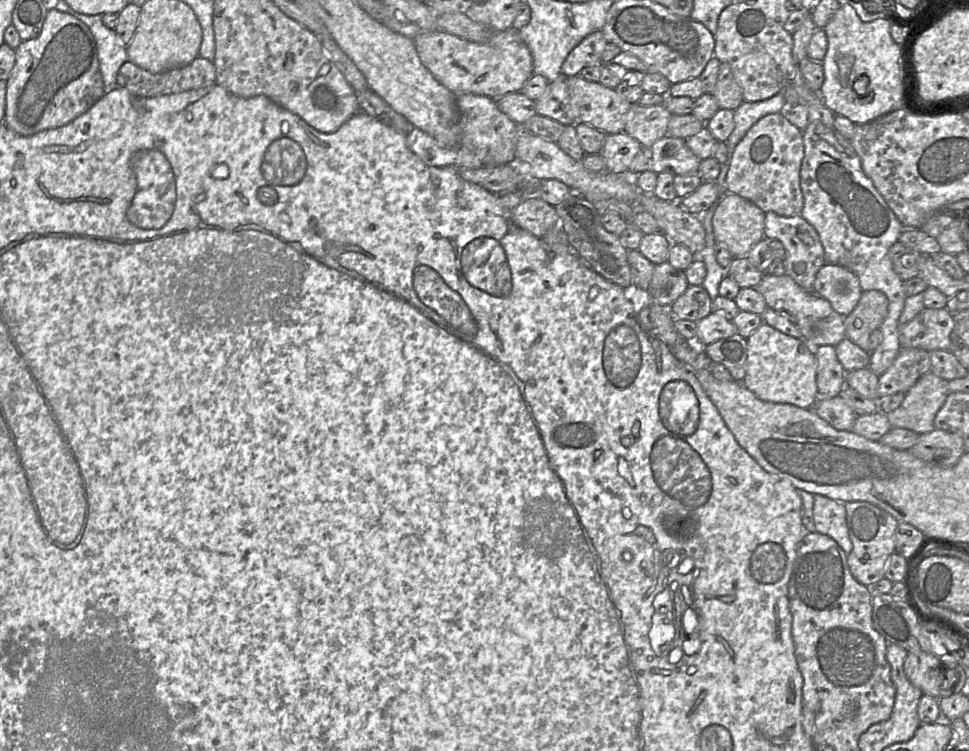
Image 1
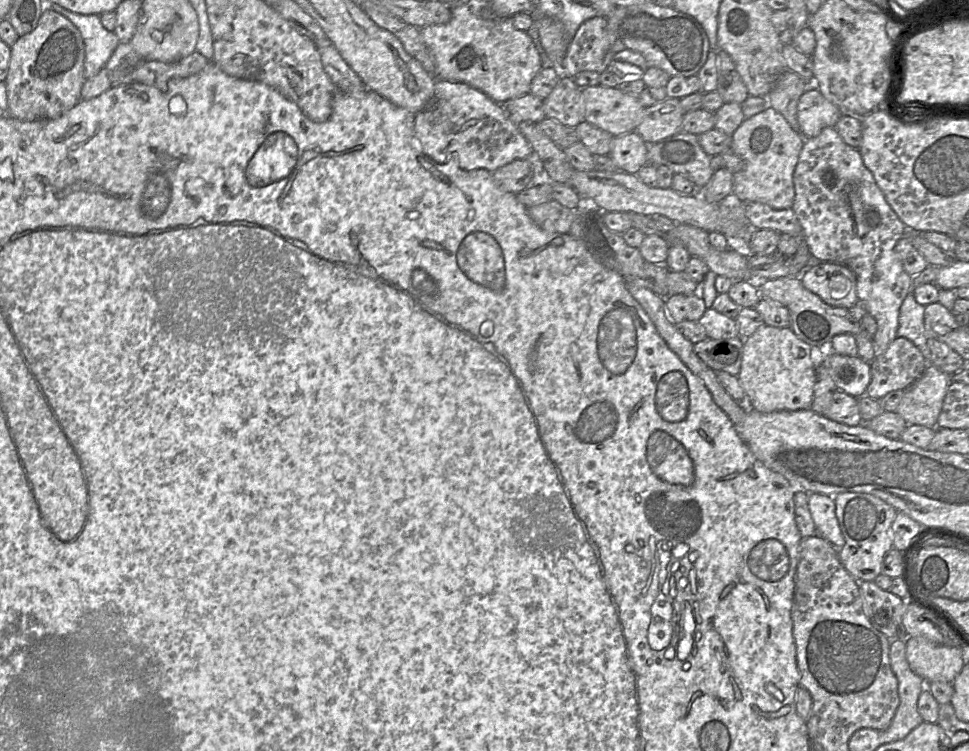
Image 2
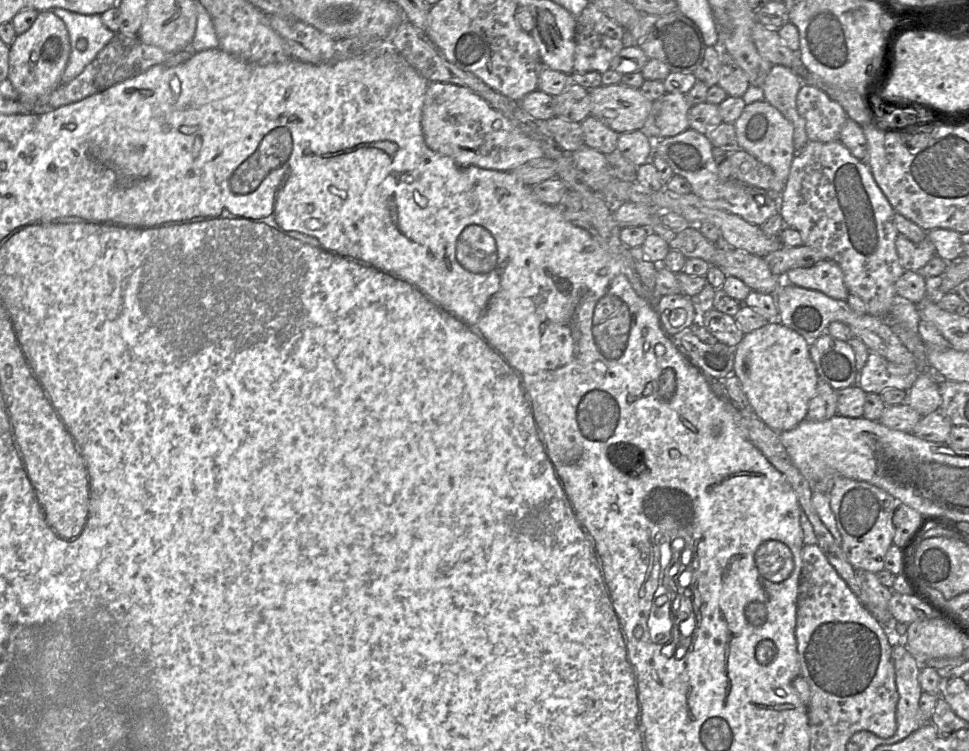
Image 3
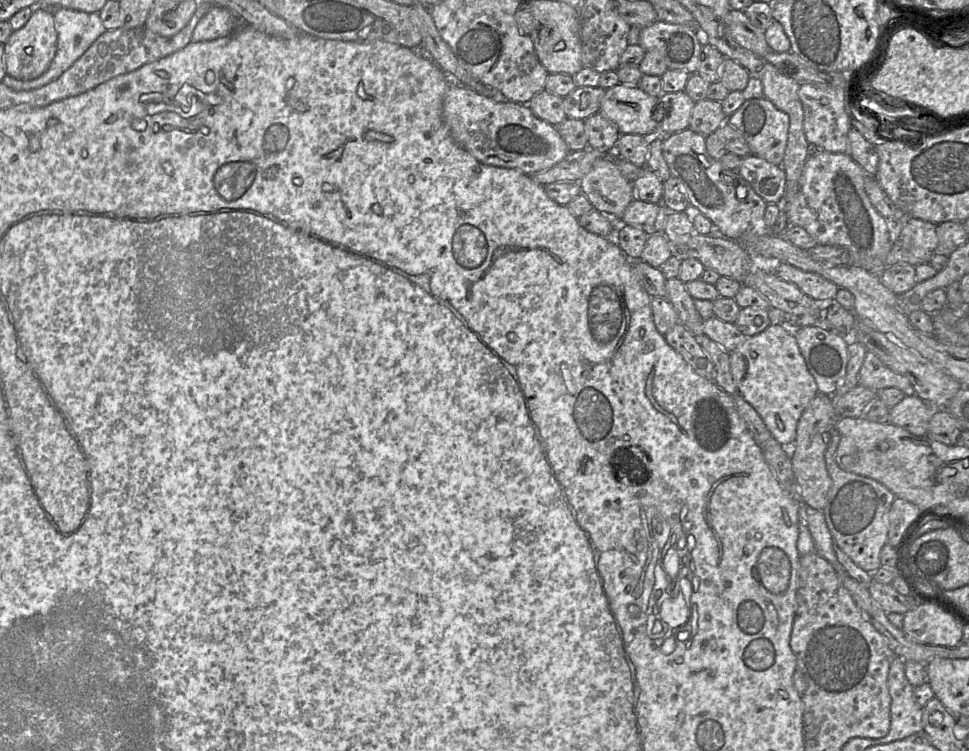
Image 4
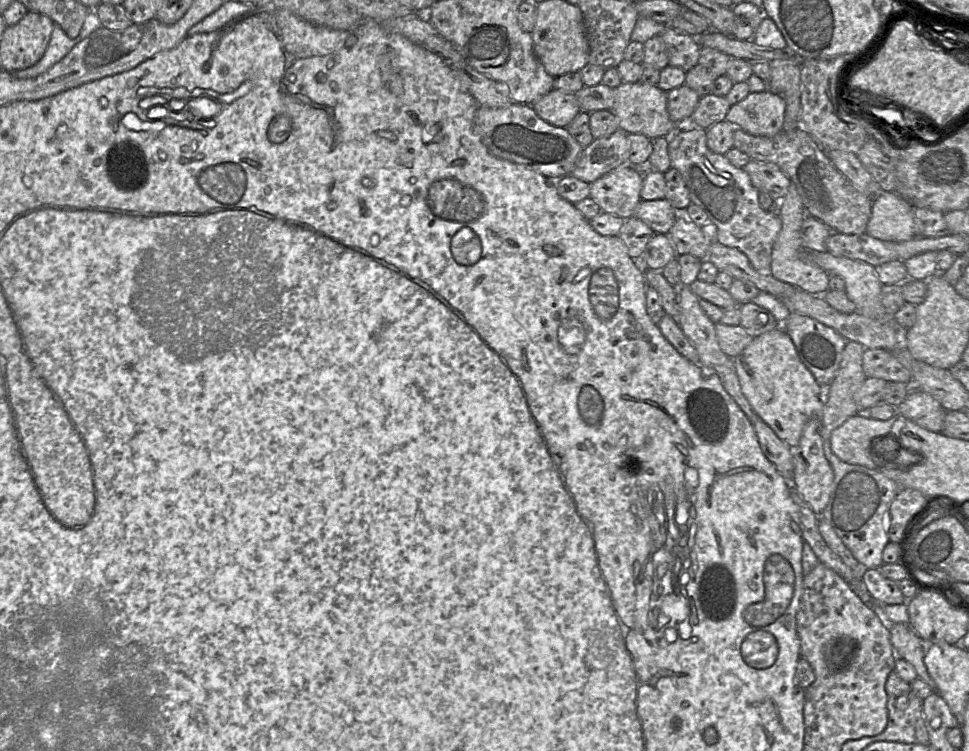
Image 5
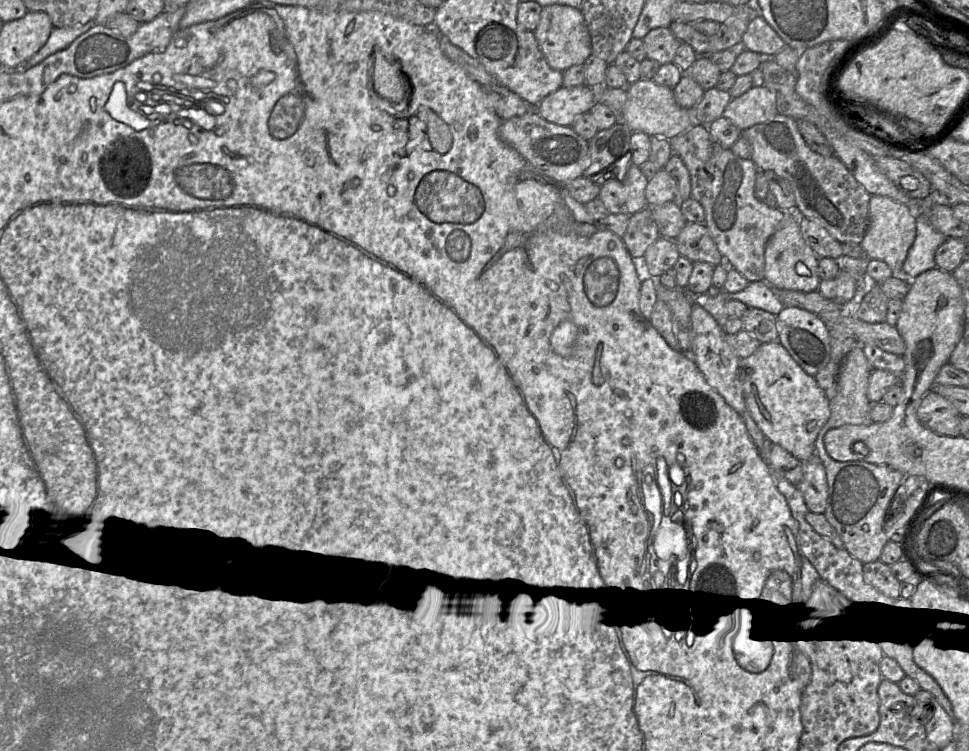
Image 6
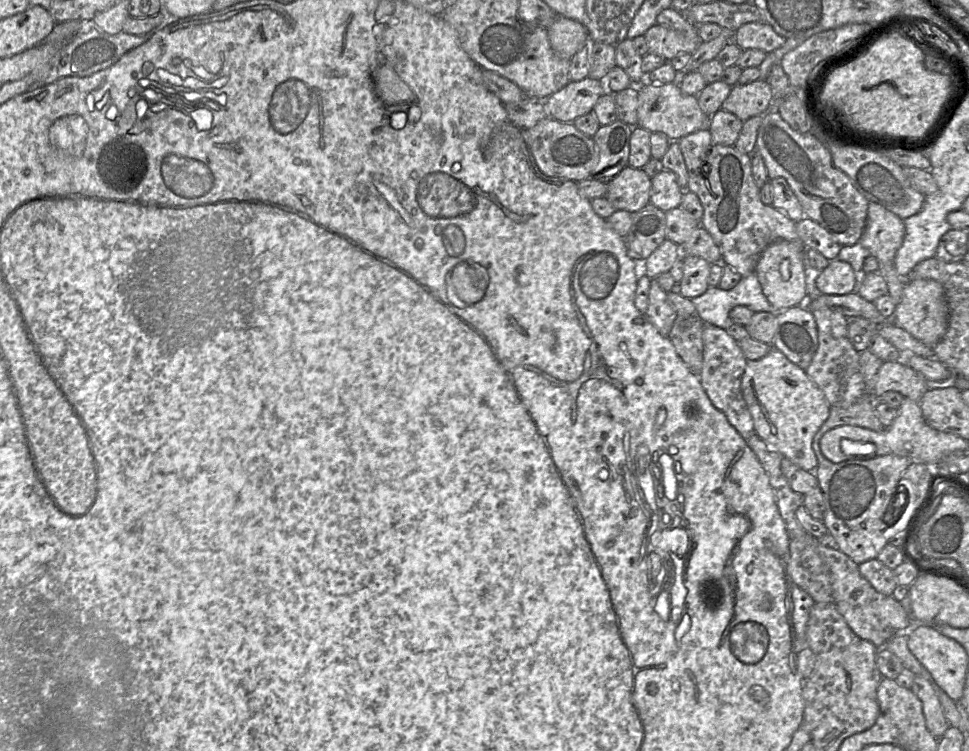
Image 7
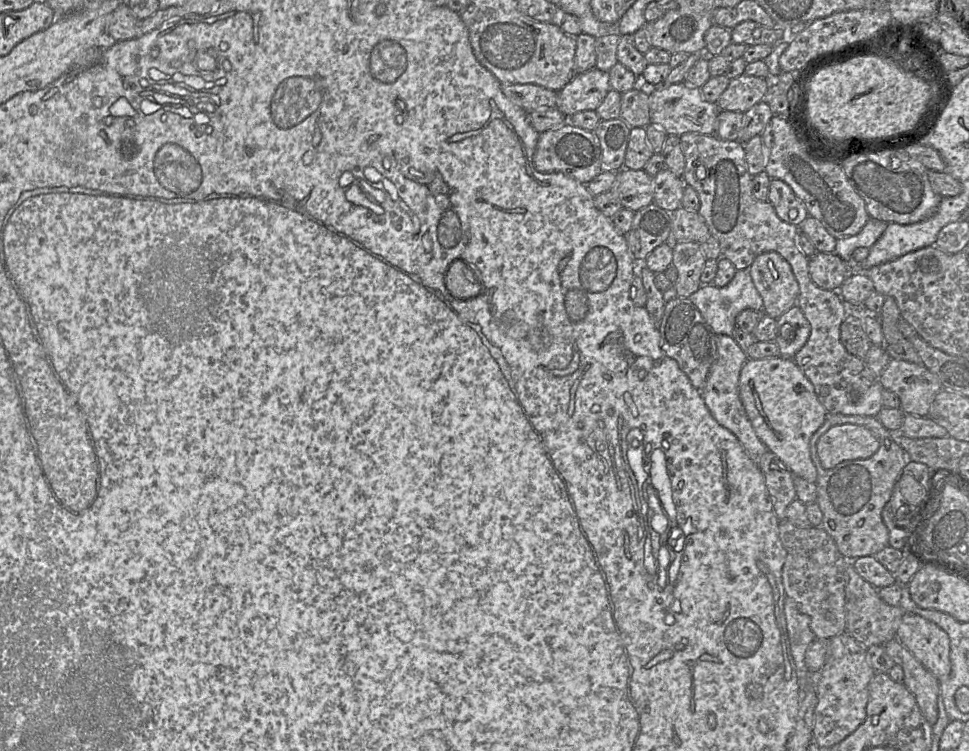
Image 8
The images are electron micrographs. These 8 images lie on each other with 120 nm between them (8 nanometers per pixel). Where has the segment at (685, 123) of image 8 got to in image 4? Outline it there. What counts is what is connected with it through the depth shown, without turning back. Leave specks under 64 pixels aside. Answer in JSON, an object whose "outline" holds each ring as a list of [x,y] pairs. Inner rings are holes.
{"outline":[[[617,85],[605,89],[600,112],[614,122],[621,134],[640,134],[652,138],[658,134],[653,118],[658,97],[644,92],[638,85]]]}

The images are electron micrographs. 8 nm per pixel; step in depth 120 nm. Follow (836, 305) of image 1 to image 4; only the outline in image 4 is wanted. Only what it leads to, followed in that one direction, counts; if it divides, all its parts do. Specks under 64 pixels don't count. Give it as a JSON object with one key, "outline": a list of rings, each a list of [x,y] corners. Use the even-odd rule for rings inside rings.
{"outline":[[[779,262],[776,274],[783,280],[795,284],[803,293],[815,300],[830,301],[839,287],[823,276],[804,271],[786,262]]]}

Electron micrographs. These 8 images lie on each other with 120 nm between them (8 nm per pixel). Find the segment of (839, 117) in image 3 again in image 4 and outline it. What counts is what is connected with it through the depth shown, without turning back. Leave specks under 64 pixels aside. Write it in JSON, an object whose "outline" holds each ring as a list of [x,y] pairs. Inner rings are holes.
{"outline":[[[801,84],[798,96],[803,109],[803,131],[812,149],[831,153],[848,153],[848,132],[851,123],[847,115],[845,87],[827,87],[821,84]]]}

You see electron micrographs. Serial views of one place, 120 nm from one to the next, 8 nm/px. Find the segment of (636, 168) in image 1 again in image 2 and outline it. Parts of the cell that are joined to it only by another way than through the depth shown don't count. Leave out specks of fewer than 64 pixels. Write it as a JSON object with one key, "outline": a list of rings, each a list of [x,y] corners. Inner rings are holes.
{"outline":[[[679,132],[662,141],[648,144],[648,163],[656,166],[665,165],[674,174],[681,174],[692,181],[697,189],[703,188],[714,174],[710,165],[711,156],[706,154],[699,144],[698,136]]]}

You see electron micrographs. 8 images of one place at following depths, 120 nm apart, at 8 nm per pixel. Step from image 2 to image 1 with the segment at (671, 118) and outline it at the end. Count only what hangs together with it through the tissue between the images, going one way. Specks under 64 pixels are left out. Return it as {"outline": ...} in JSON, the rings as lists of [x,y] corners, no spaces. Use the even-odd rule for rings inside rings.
{"outline":[[[633,104],[627,115],[624,132],[636,139],[642,147],[651,146],[667,135],[671,116],[665,104]]]}

